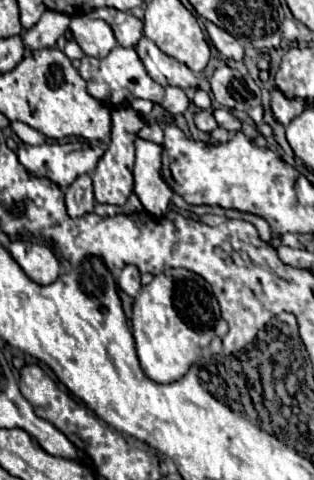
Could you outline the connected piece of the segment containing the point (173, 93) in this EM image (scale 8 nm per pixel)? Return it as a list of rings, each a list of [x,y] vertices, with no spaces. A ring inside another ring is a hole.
[[[167,86],[165,88],[165,100],[163,100],[161,106],[175,116],[175,114],[183,114],[187,110],[189,100],[187,100],[187,96],[185,96],[185,92],[181,88]]]

